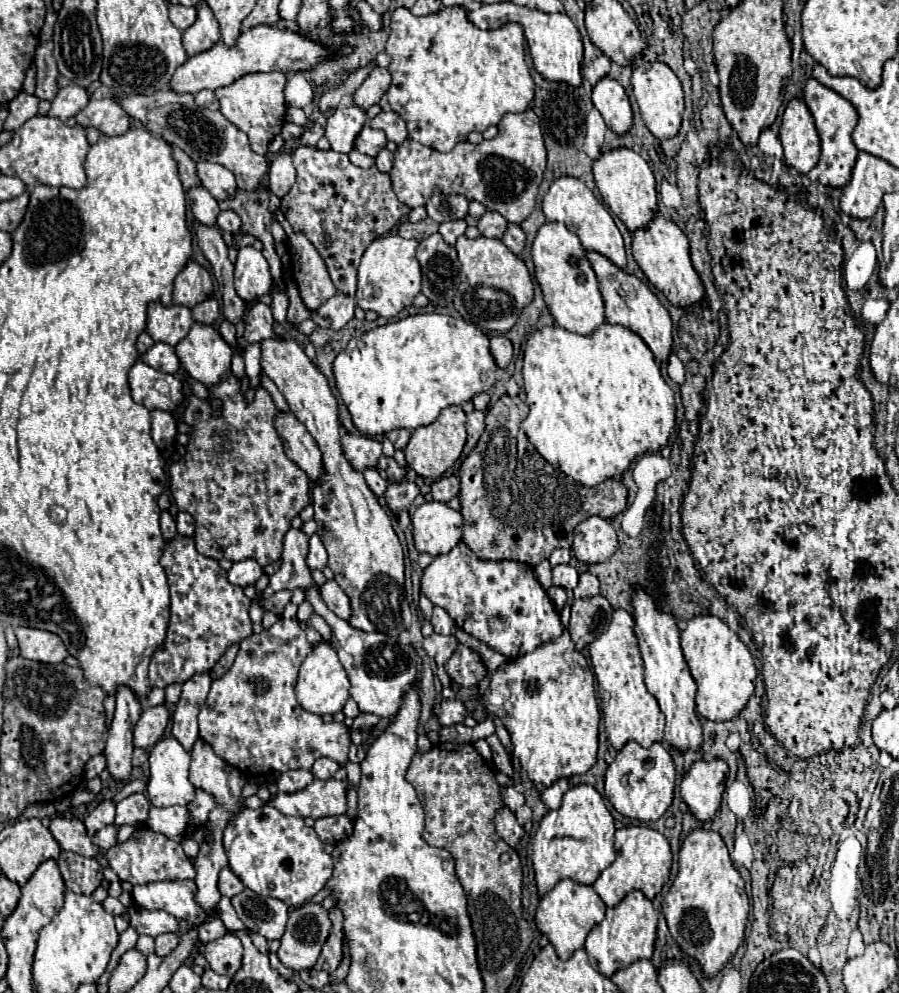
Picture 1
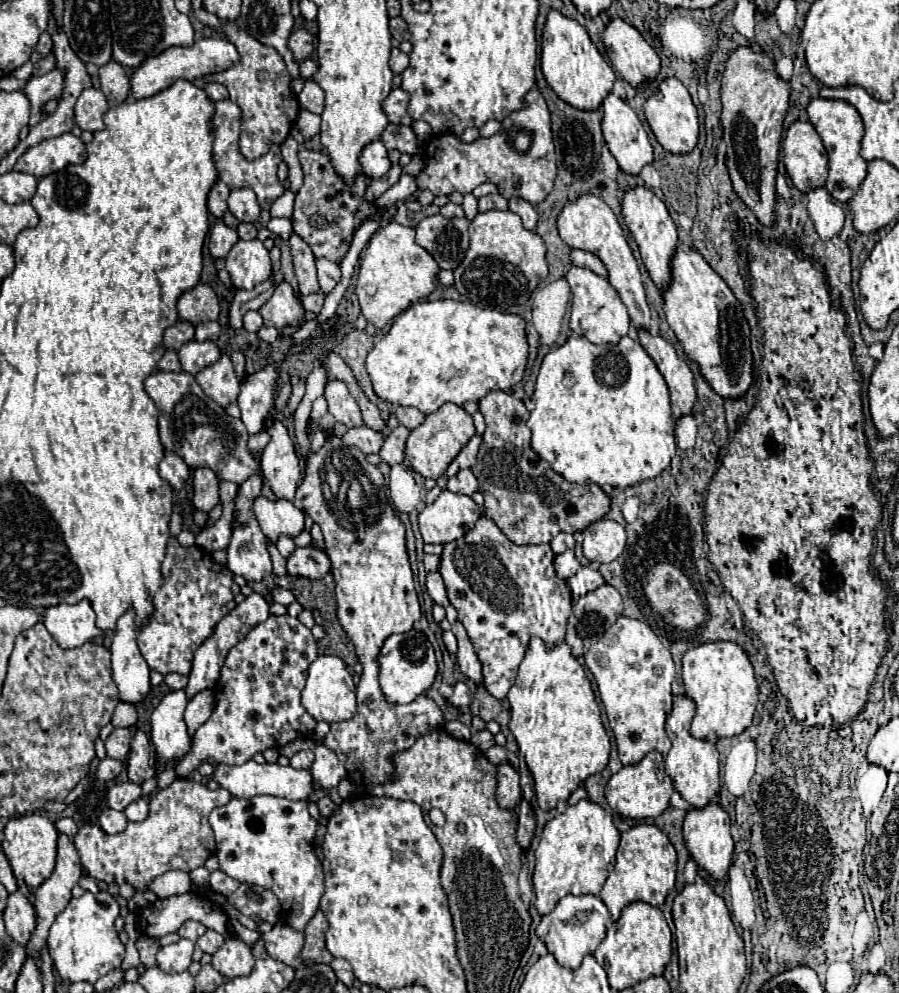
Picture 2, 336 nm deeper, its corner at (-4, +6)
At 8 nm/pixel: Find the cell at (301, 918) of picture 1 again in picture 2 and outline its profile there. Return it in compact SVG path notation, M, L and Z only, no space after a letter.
M275 924L271 931L261 934L261 939L264 941L268 954L272 955L276 961L282 961L294 969L298 967L298 963L302 963L302 957L298 961L298 955L300 955L302 945L304 945L304 933L302 931L296 931L288 925Z

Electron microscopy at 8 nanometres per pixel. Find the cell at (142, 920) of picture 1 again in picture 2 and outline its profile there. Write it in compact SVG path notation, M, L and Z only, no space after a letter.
M186 921L176 933L178 933L180 937L186 937L186 939L190 939L192 943L196 943L198 937L204 935L204 931L206 931L206 927L204 927L202 923L198 923L198 921Z

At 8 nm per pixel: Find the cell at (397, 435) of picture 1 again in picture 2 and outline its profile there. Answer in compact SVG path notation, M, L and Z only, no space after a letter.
M396 407L394 415L398 417L400 425L404 425L410 431L416 429L424 421L424 413L420 413L418 409L410 409L410 407Z

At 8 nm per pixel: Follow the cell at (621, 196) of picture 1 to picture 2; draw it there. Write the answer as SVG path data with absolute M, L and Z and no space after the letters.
M632 187L632 189L624 191L624 197L622 197L622 217L624 217L624 223L628 225L634 241L640 247L642 261L644 261L652 281L660 289L666 287L668 281L670 281L670 265L668 263L670 263L672 253L676 249L676 243L678 243L676 225L674 225L670 213L668 213L666 205L648 187Z

